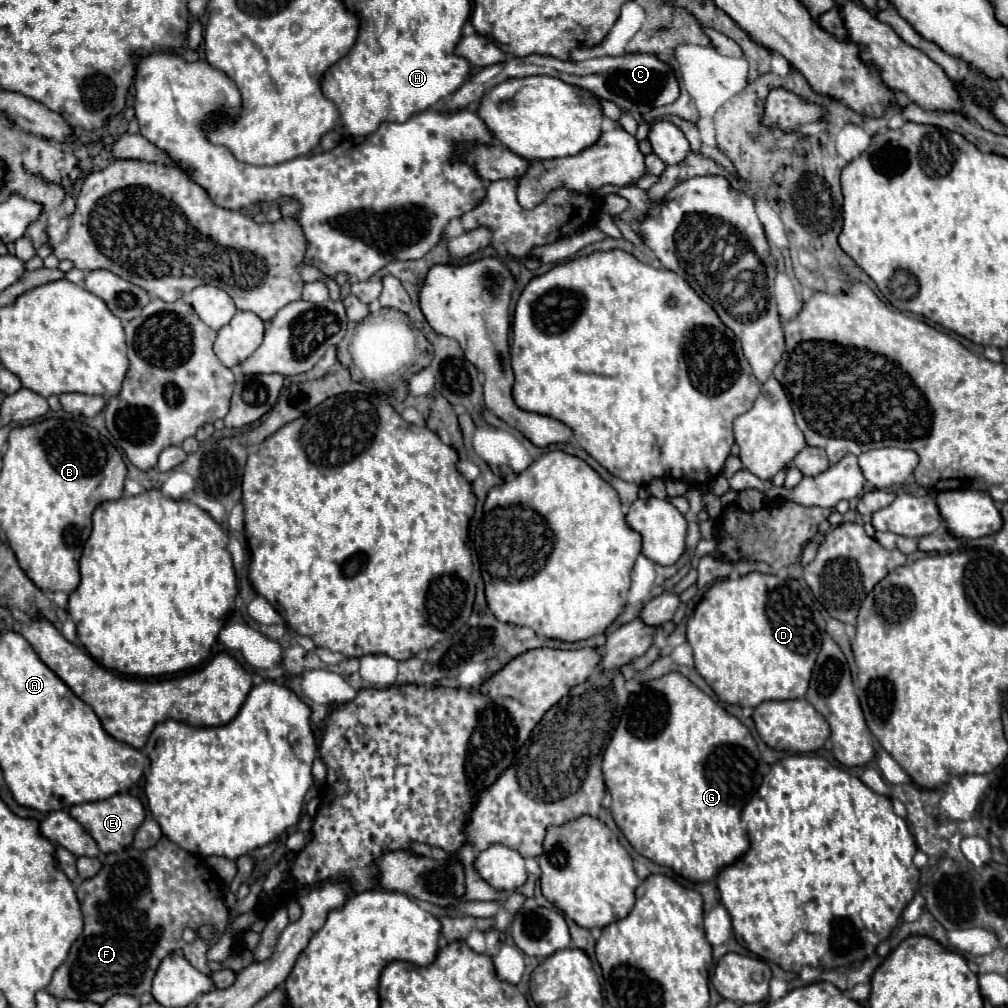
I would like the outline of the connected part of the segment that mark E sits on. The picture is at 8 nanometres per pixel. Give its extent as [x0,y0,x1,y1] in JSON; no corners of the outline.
[69,794,145,854]

